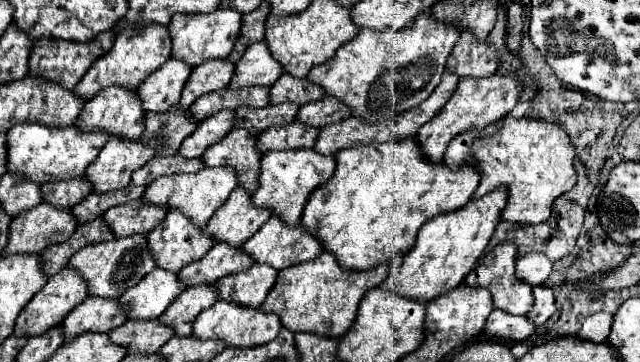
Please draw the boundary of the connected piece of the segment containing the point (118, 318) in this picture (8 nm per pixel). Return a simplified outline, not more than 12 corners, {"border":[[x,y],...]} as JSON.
{"border":[[88,295],[62,327],[66,341],[128,319],[120,299]]}

